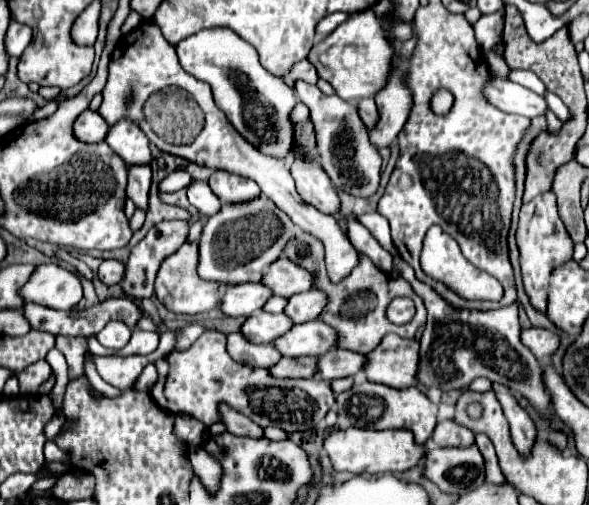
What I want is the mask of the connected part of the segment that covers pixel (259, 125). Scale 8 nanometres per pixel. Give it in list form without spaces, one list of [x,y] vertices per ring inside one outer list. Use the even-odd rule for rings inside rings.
[[[215,28],[201,30],[199,34],[177,42],[175,50],[181,68],[211,86],[215,104],[225,112],[229,122],[247,142],[255,144],[265,154],[279,158],[289,156],[293,140],[289,112],[297,98],[281,78],[267,74],[267,70],[259,66],[253,46],[239,40],[239,36],[231,30]]]

